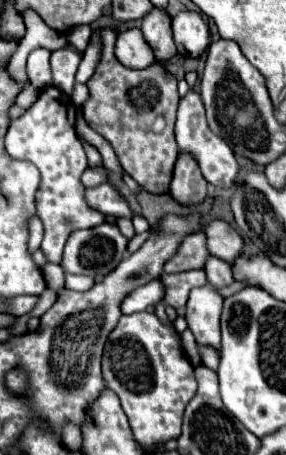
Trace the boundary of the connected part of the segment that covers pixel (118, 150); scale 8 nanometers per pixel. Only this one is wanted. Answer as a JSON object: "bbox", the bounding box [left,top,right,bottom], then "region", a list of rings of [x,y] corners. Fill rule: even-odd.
{"bbox":[83,28,179,194],"region":[[[99,28],[99,36],[101,36],[101,58],[99,58],[99,64],[97,64],[93,76],[87,82],[89,98],[83,104],[85,122],[95,132],[99,132],[101,136],[109,138],[115,154],[119,156],[119,162],[121,162],[123,170],[141,188],[145,188],[151,194],[165,194],[169,190],[169,182],[171,182],[171,176],[173,176],[173,166],[175,166],[175,160],[179,156],[177,142],[173,140],[173,120],[175,120],[175,112],[177,112],[177,104],[179,104],[177,80],[171,74],[167,74],[165,68],[163,68],[163,78],[141,78],[143,72],[129,70],[129,68],[121,66],[119,60],[115,58],[113,46],[115,46],[115,40],[117,40],[117,32],[107,30],[107,28]],[[157,120],[163,120],[163,130],[161,132],[151,130]]]}

